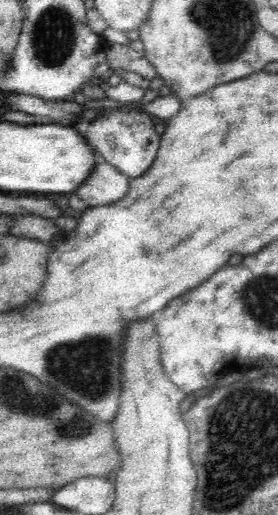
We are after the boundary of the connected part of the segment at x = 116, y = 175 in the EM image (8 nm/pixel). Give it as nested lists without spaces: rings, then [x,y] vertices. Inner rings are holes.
[[[99,159],[90,176],[74,192],[89,207],[108,206],[122,200],[128,194],[131,179],[116,167]]]

